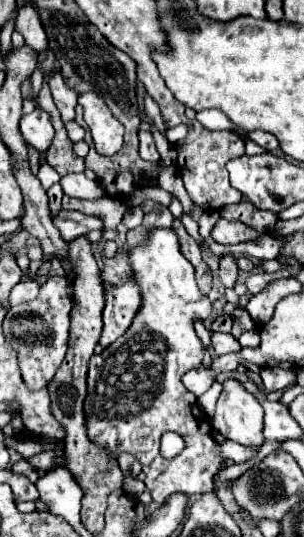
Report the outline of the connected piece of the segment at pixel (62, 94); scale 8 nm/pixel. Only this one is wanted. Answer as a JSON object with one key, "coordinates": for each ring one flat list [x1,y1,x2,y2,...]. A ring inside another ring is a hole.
{"coordinates":[[55,69,55,71,51,71,51,73,47,75,47,83,49,83,49,87,51,87,53,101,55,101,57,109,61,111,63,123,73,121,73,119,75,119,75,105,77,105,77,93,75,93,75,89,67,87,67,83,63,81,59,69]]}

